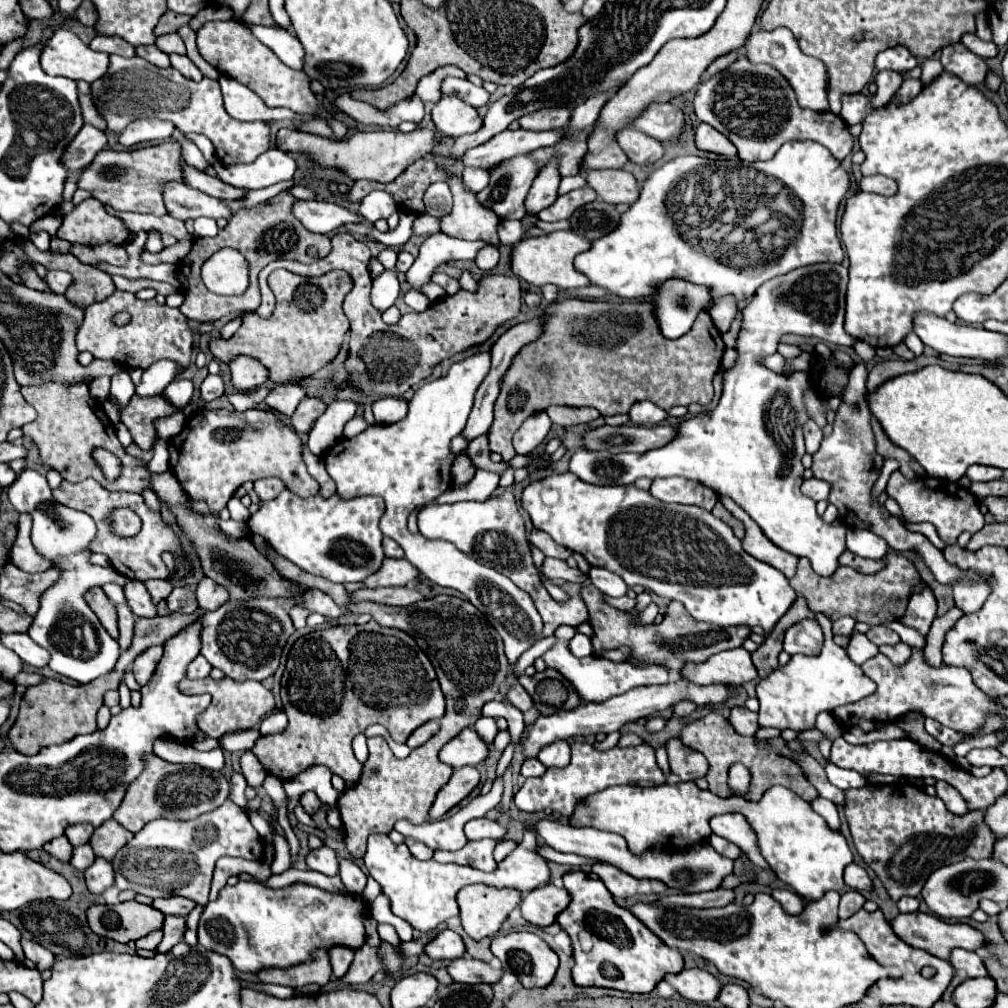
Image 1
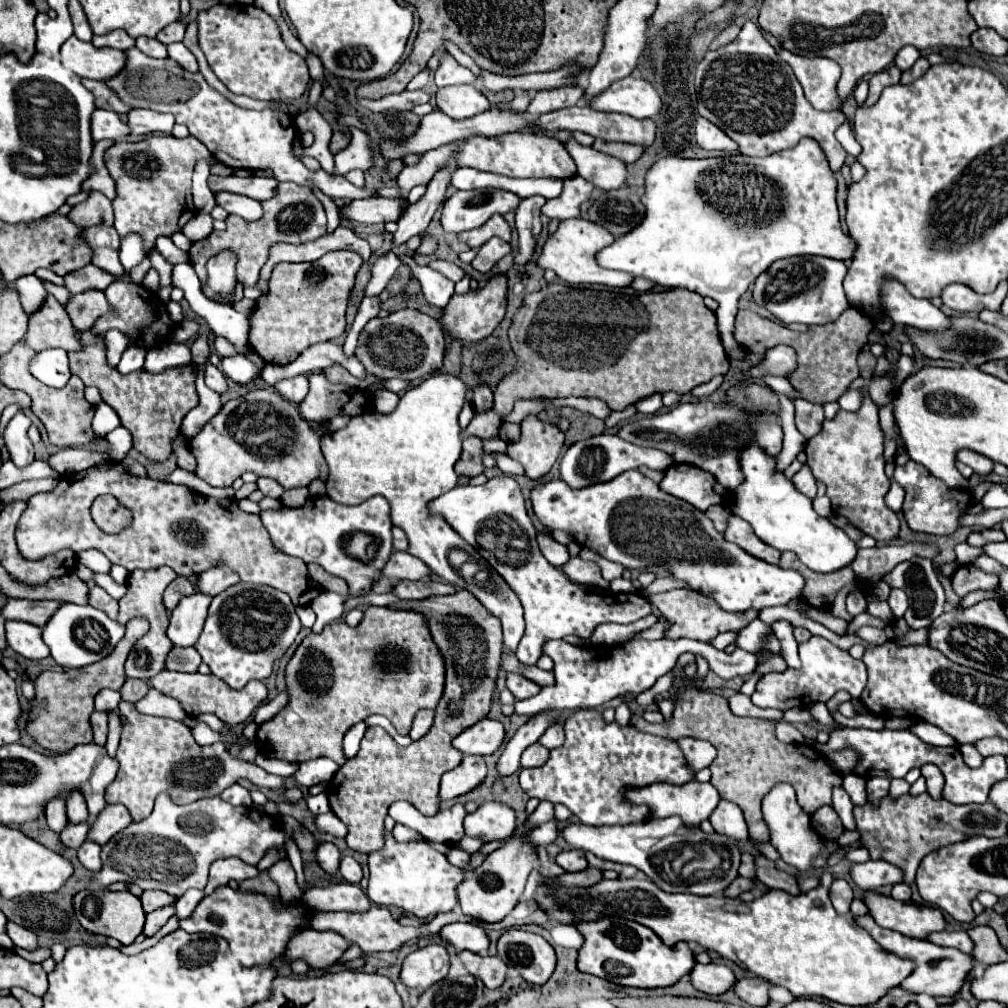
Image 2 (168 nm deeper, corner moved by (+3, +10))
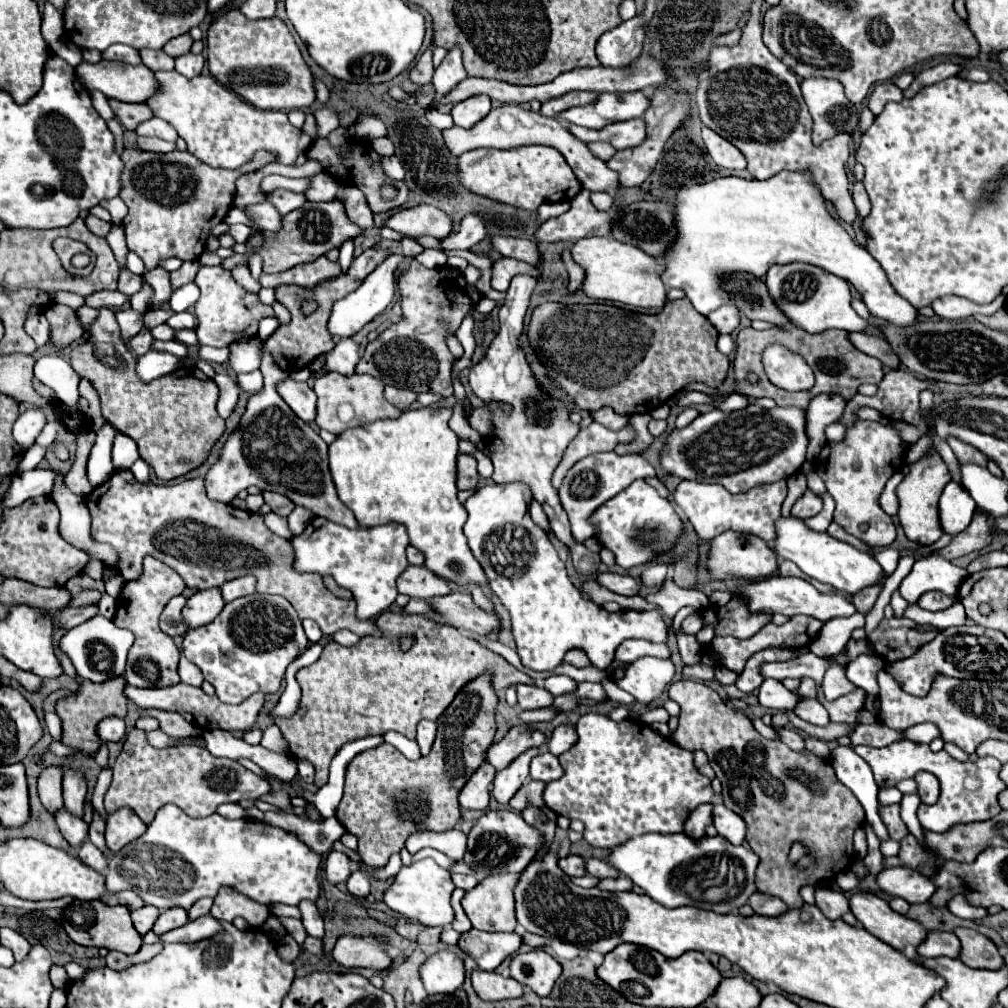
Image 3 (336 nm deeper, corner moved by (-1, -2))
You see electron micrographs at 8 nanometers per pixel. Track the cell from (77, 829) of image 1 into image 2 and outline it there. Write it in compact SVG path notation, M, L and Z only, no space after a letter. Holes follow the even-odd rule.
M73 790L67 798L65 798L65 806L67 806L67 818L69 822L85 822L89 818L87 814L87 806L85 806L85 798L79 794L79 790Z

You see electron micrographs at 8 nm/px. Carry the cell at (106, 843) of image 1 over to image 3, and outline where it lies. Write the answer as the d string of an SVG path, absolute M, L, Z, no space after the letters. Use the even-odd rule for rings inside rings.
M121 808L107 818L107 828L105 828L105 842L111 852L121 850L125 844L133 842L145 832L145 824L137 814L129 808Z

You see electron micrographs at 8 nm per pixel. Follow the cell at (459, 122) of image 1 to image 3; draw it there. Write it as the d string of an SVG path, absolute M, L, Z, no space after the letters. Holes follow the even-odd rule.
M471 96L463 102L457 102L451 110L451 116L457 126L473 128L489 114L489 110L491 110L491 100L487 96Z

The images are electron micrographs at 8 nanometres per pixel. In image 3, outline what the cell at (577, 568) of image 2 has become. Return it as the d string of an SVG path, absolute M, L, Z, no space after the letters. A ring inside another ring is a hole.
M599 572L595 578L601 586L617 592L617 594L625 594L625 596L633 596L639 592L639 584L627 576L627 574L617 574L617 572Z

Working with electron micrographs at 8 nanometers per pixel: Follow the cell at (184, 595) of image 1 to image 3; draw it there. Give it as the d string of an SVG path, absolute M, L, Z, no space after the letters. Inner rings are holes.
M179 594L179 596L171 598L169 604L165 606L161 620L159 620L159 626L165 634L169 634L169 636L183 636L185 634L185 624L181 620L181 610L183 610L185 602L187 602L187 598L183 594Z

